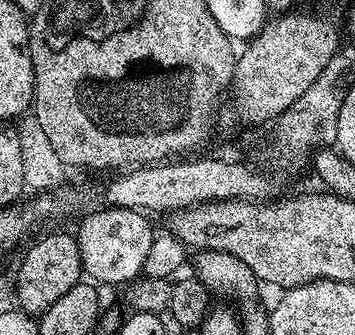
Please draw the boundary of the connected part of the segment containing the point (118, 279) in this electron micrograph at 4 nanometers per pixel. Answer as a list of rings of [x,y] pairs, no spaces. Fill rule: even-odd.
[[[101,208],[88,214],[76,228],[82,272],[91,282],[102,287],[125,286],[142,273],[144,259],[148,259],[156,229],[155,226],[150,226],[151,218],[145,212],[136,209]]]

